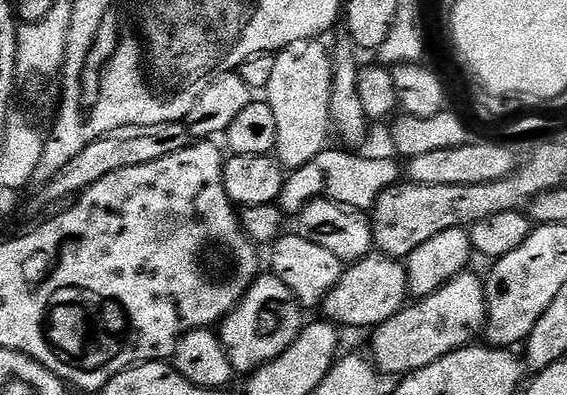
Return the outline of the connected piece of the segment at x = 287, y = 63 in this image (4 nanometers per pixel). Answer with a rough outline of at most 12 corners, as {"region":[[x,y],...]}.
{"region":[[313,39],[276,54],[266,100],[288,171],[330,141],[332,59]]}

